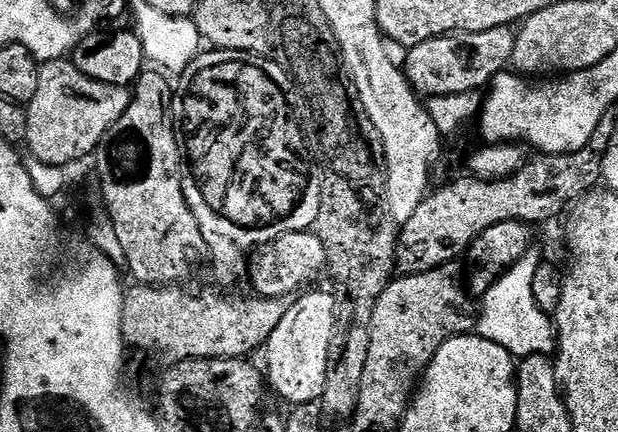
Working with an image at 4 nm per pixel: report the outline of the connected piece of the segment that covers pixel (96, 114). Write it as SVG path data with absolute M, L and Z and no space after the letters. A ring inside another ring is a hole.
M74 60L42 62L37 75L37 91L25 105L29 119L25 149L32 153L35 161L71 167L74 161L79 161L82 157L90 158L94 154L101 139L113 127L113 123L121 119L130 102L130 88L97 83L81 75Z

